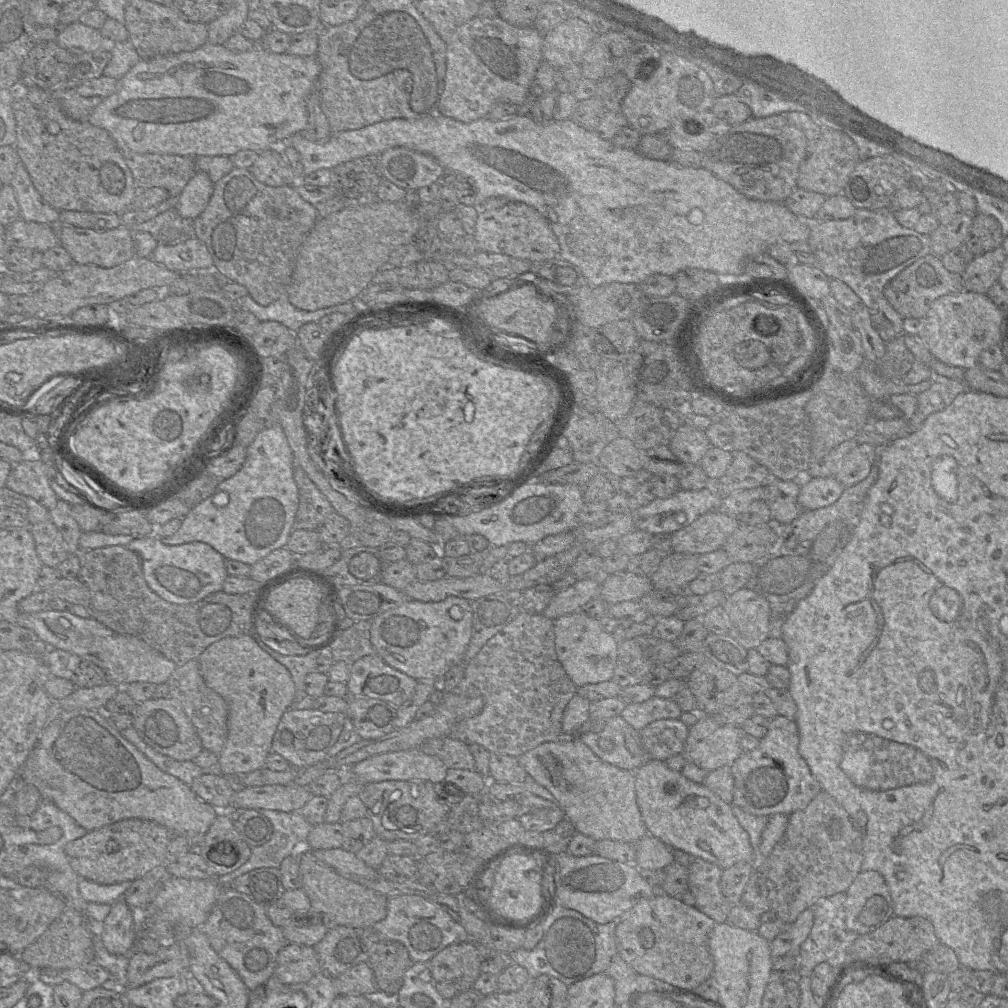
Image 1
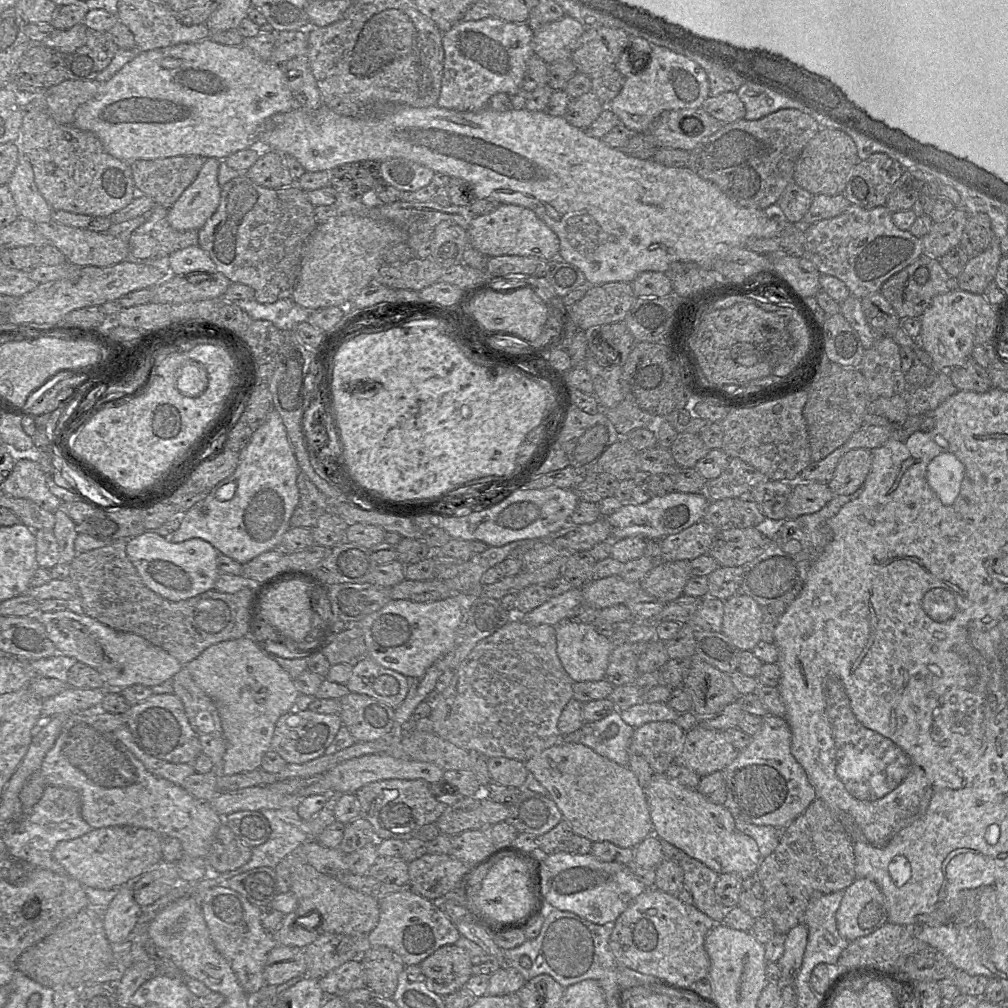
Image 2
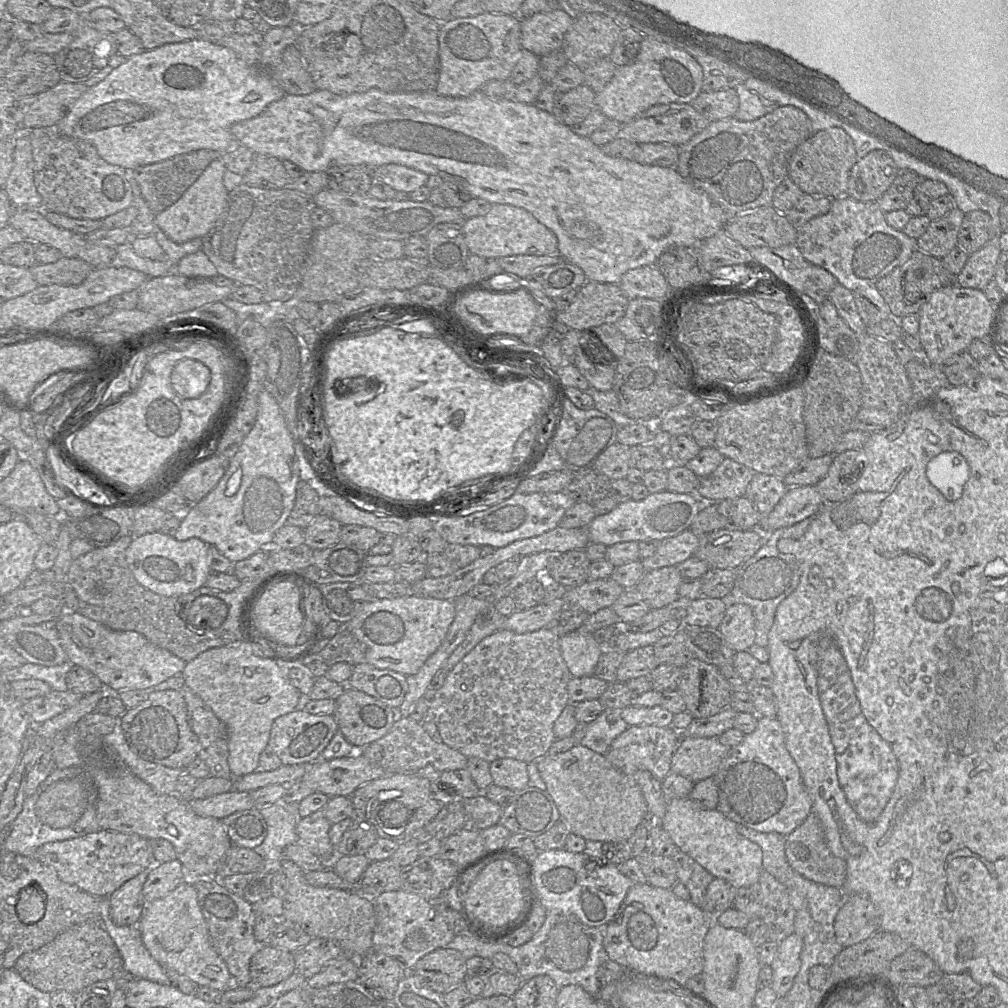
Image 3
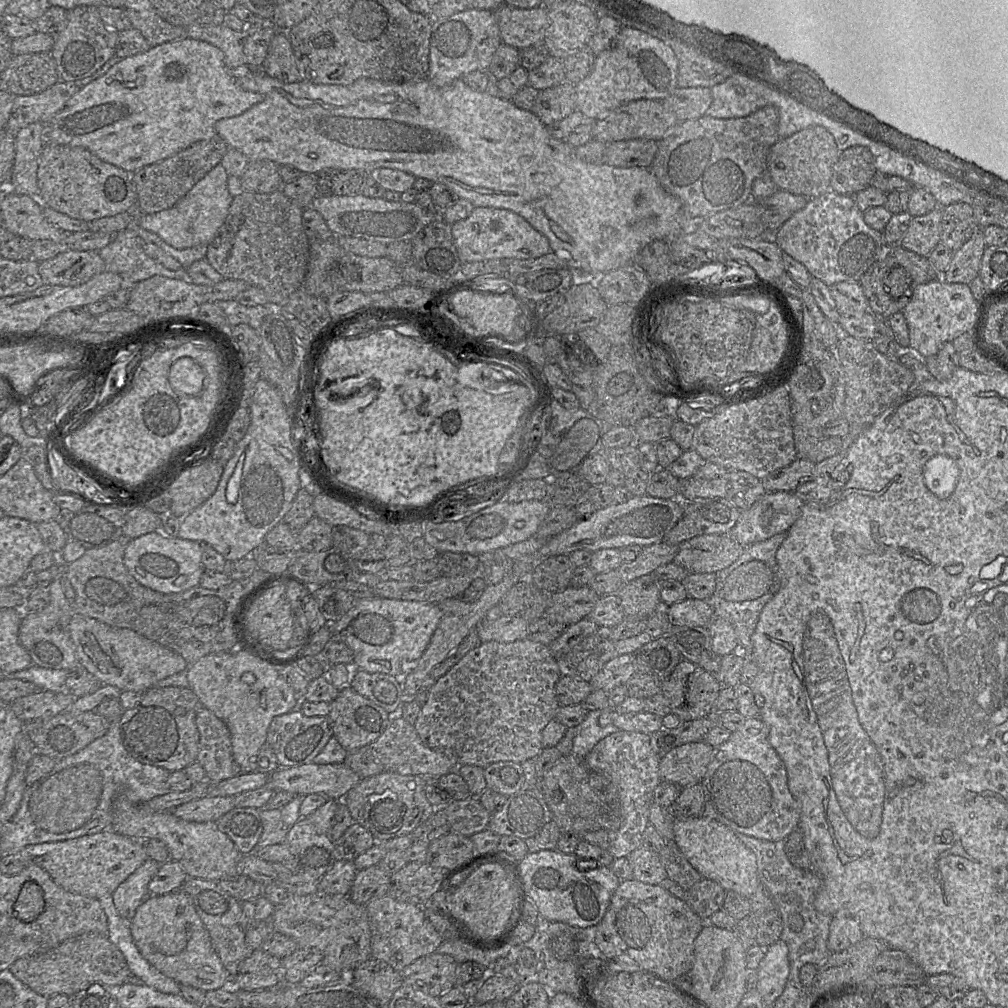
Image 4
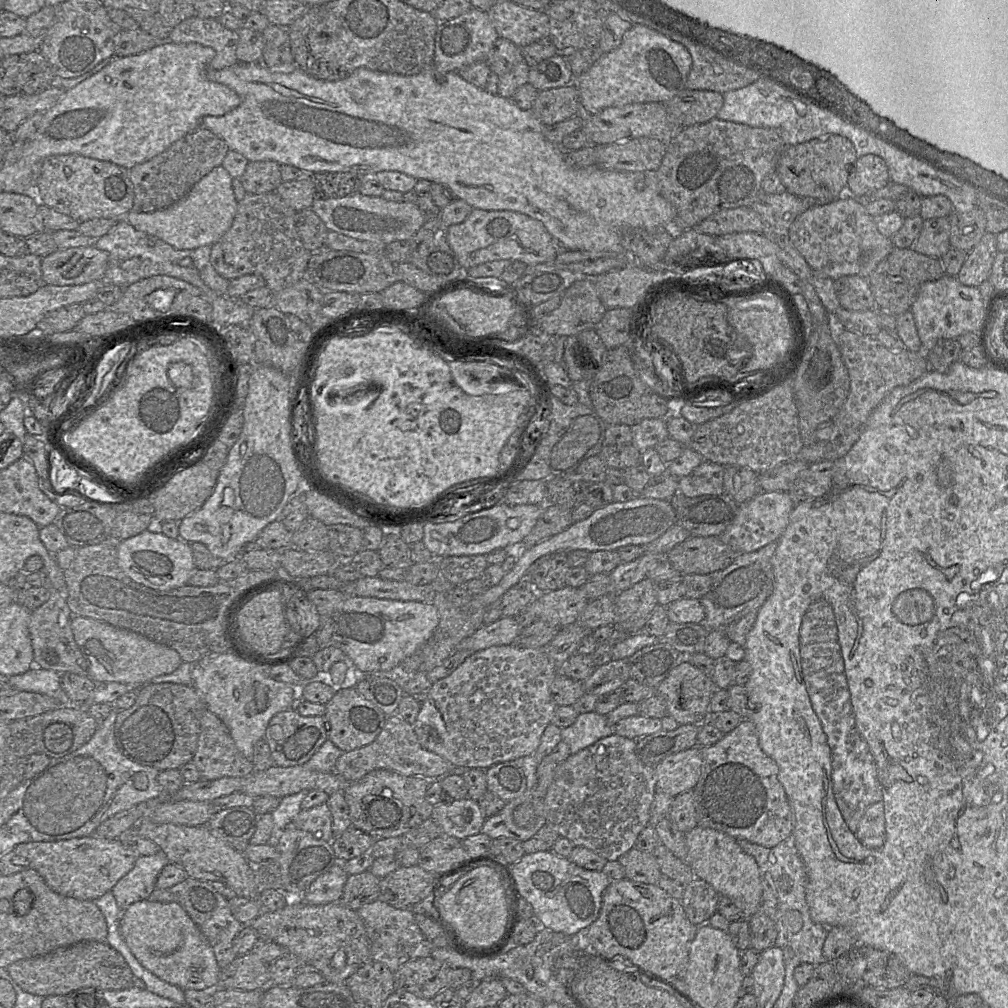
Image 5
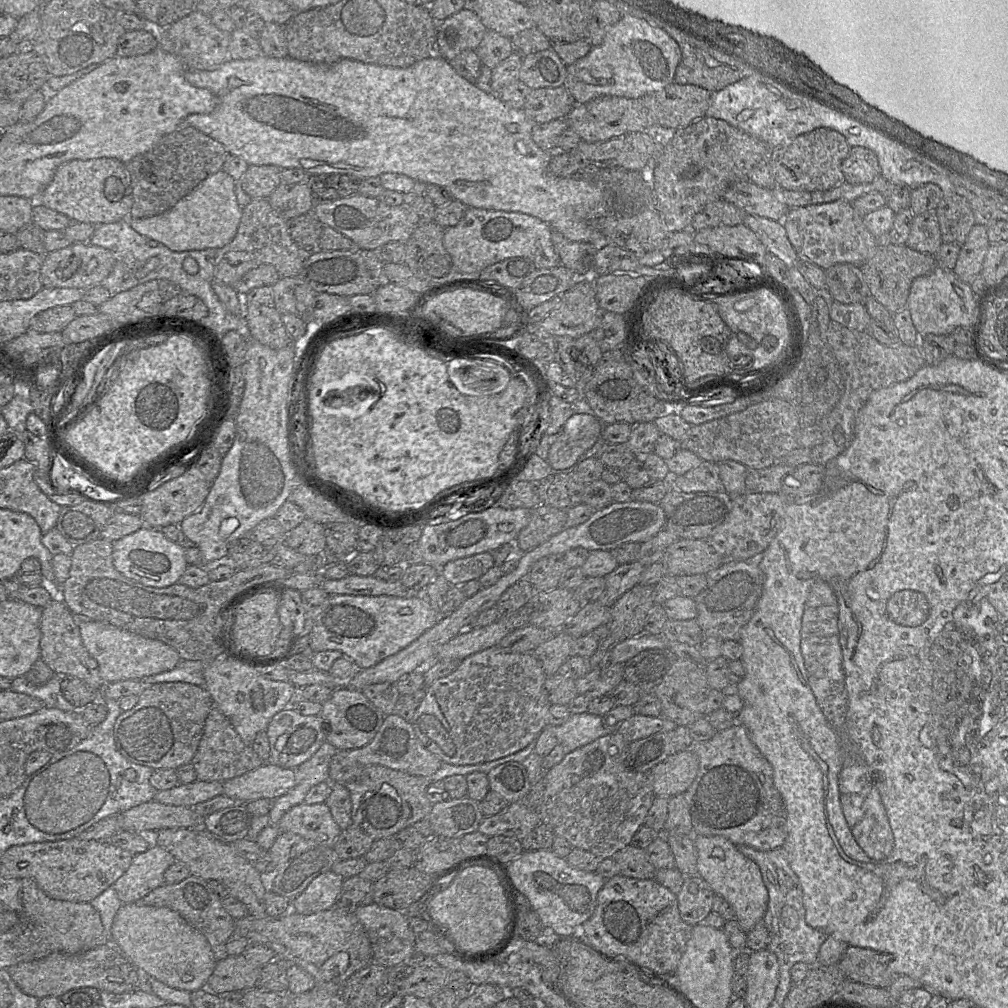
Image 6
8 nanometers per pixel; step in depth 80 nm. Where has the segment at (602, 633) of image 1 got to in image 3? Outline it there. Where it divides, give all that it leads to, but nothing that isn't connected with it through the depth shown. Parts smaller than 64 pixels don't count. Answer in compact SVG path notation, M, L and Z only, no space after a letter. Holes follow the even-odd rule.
M577 630L560 636L560 651L573 677L593 676L602 654L601 645L592 633Z

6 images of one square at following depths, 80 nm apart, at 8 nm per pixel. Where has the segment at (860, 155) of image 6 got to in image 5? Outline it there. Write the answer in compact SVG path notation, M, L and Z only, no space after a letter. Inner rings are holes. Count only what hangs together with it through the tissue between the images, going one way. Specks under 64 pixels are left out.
M874 154L857 158L852 166L846 185L845 195L863 198L883 188L890 182L885 161Z

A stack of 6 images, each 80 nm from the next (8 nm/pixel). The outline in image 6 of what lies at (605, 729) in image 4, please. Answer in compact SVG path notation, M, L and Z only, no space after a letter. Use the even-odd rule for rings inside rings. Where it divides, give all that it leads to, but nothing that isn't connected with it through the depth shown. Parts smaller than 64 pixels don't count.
M588 712L571 714L562 725L546 727L550 727L566 754L608 734L602 716Z

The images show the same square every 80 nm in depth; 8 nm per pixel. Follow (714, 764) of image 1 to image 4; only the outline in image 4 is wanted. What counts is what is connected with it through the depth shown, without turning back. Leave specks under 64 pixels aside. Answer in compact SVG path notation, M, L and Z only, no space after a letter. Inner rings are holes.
M705 741L673 748L660 760L660 782L673 783L681 789L699 783L706 774L713 750Z

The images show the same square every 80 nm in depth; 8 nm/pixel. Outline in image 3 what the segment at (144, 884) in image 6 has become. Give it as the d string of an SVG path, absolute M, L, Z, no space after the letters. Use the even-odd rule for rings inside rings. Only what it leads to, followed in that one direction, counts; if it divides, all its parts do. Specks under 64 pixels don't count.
M149 870L125 882L109 897L110 918L117 926L137 925L145 907L143 885Z

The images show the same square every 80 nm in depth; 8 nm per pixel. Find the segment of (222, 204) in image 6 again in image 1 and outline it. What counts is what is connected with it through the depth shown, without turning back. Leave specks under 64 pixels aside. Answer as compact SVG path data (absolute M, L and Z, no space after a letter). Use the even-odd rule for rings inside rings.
M197 170L178 196L175 210L181 217L194 220L208 205L213 189L208 174Z

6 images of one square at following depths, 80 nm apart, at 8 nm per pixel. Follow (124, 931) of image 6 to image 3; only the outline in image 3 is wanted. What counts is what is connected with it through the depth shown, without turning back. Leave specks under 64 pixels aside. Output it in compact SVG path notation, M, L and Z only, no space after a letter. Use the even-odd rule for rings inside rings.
M188 878L160 899L146 902L137 927L144 946L164 969L172 969L198 986L219 991L225 991L233 985L225 962L212 946L208 926L198 905L193 879Z

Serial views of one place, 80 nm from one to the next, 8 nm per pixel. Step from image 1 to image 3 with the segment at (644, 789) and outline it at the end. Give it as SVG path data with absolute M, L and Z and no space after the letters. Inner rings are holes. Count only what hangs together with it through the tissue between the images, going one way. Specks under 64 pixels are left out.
M689 797L672 799L668 801L666 813L659 824L683 853L705 868L714 878L724 879L735 888L748 887L758 883L763 870L761 848L742 836L736 829L737 824L717 809L706 809Z

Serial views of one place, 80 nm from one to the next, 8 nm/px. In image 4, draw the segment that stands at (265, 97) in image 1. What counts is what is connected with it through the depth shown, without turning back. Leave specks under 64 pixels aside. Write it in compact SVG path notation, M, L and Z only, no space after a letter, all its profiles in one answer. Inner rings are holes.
M185 38L121 59L109 71L79 89L46 125L46 142L83 147L101 160L129 173L160 162L191 144L216 135L215 123L238 116L262 101L263 95L241 88L236 73L224 63L224 53L212 44Z

